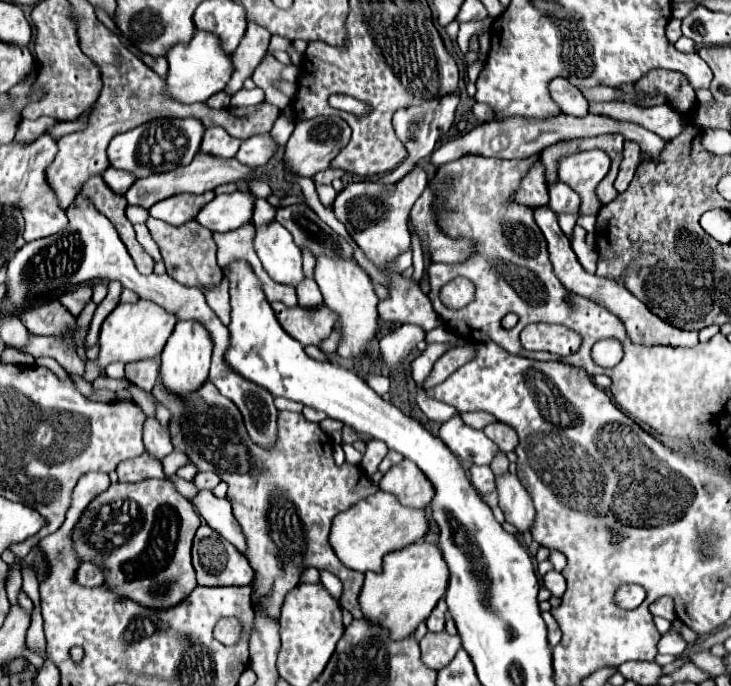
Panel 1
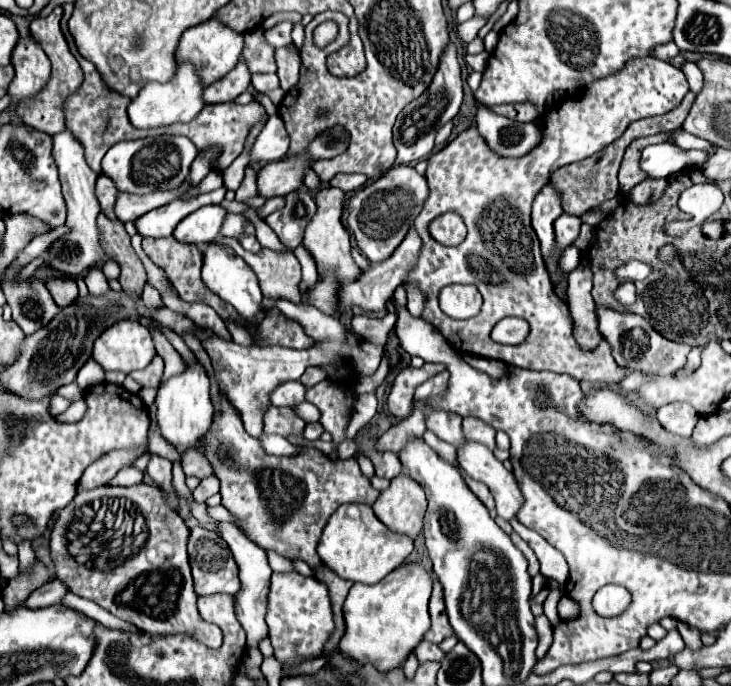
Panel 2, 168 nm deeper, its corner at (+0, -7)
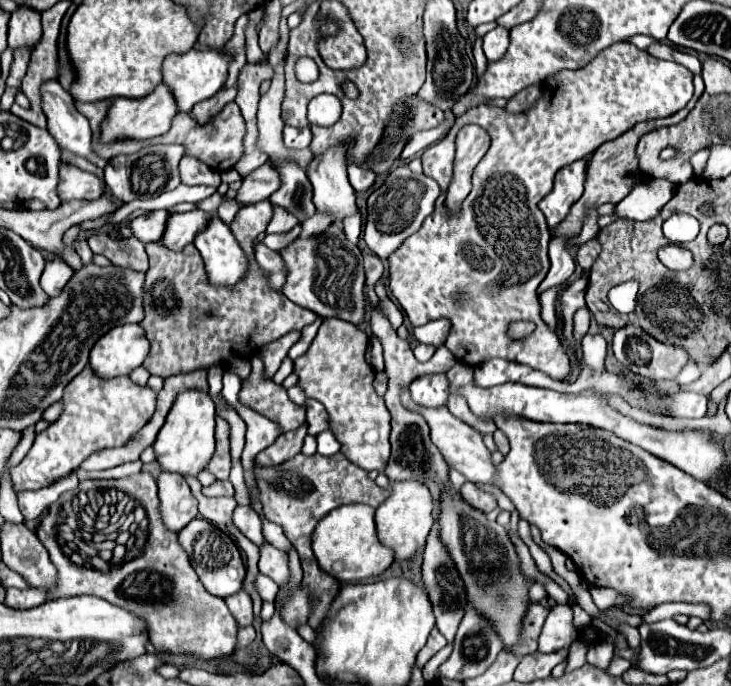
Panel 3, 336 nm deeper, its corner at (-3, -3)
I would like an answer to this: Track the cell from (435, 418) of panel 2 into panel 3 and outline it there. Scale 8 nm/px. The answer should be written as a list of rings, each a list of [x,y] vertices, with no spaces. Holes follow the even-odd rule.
[[[431,374],[431,376],[421,376],[411,382],[411,396],[417,404],[421,406],[445,406],[445,400],[449,396],[449,380],[445,374]]]

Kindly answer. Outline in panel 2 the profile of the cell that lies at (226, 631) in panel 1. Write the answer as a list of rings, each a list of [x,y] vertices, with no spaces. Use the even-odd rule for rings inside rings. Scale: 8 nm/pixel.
[[[138,484],[130,488],[102,486],[100,490],[78,494],[60,512],[52,528],[50,550],[52,550],[52,560],[56,564],[58,578],[64,580],[74,594],[94,600],[110,614],[134,624],[142,632],[148,632],[148,634],[186,632],[210,648],[220,648],[222,630],[214,624],[200,620],[198,616],[196,592],[194,592],[188,552],[186,552],[188,536],[190,536],[190,528],[180,518],[180,514],[174,508],[170,508],[162,488],[148,486],[148,484]],[[94,500],[102,504],[112,500],[112,506],[116,506],[112,508],[116,512],[112,520],[118,522],[118,528],[122,528],[118,532],[104,534],[104,540],[102,540],[102,542],[110,542],[108,546],[114,548],[110,552],[110,560],[106,562],[120,562],[116,568],[108,572],[80,566],[74,560],[74,556],[70,556],[68,542],[66,542],[68,528],[76,520],[76,510],[80,510],[86,504],[92,504]]]

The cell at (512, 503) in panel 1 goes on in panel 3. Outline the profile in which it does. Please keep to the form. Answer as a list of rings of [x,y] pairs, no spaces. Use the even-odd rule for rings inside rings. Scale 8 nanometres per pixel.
[[[407,388],[401,392],[401,402],[403,402],[405,408],[421,414],[427,420],[429,430],[431,430],[431,442],[441,450],[445,462],[451,468],[455,468],[457,472],[461,472],[469,482],[487,482],[487,484],[493,484],[495,466],[491,464],[491,452],[485,448],[483,438],[481,438],[481,434],[477,430],[469,428],[463,420],[455,418],[445,406],[443,408],[433,408],[433,410],[425,410],[425,406],[417,406],[411,400],[411,394],[409,394]]]

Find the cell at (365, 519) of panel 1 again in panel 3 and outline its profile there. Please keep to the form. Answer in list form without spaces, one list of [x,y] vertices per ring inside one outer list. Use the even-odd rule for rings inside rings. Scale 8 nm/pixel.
[[[347,504],[341,508],[331,510],[327,516],[321,518],[317,528],[313,530],[313,554],[317,558],[317,564],[325,570],[325,574],[335,576],[339,582],[361,582],[361,580],[371,580],[381,576],[391,564],[393,564],[393,552],[385,548],[377,536],[375,536],[375,520],[373,520],[375,510],[365,504]]]

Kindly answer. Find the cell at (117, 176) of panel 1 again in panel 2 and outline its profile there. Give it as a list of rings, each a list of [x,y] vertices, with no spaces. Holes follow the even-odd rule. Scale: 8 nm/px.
[[[100,174],[96,180],[96,196],[98,196],[98,202],[100,202],[102,210],[106,212],[106,216],[111,220],[116,220],[114,202],[116,202],[118,190],[114,190],[114,182],[110,182],[110,178],[106,178],[104,174]]]

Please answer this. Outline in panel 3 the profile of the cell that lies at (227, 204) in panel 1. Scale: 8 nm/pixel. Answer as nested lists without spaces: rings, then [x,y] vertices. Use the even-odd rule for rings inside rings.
[[[191,210],[185,214],[171,214],[161,242],[169,250],[179,252],[195,240],[197,232],[203,230],[211,218],[213,218],[213,214],[207,214],[203,210]]]

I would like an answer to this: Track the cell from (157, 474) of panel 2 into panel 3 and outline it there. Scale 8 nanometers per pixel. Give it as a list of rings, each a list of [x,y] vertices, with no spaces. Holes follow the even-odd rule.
[[[161,472],[157,478],[159,486],[159,512],[163,524],[171,532],[181,532],[193,518],[197,518],[197,500],[193,498],[187,482],[179,474]]]

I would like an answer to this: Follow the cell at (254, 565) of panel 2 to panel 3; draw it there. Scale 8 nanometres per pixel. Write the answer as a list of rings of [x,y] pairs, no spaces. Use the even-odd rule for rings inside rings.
[[[259,574],[257,580],[255,580],[255,586],[257,586],[257,592],[263,600],[273,600],[275,594],[277,594],[277,584],[273,580],[269,580],[267,576]]]

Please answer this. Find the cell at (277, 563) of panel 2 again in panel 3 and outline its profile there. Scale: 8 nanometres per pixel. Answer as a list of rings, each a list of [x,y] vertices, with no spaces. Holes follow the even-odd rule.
[[[237,506],[233,512],[233,522],[253,544],[259,546],[261,542],[265,542],[261,534],[261,520],[251,506]]]

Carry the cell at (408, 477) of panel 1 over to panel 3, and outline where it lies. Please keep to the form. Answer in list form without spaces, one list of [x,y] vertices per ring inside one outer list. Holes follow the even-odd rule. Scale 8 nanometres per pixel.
[[[415,480],[393,482],[391,496],[375,512],[375,524],[377,524],[379,542],[393,550],[395,562],[411,560],[415,552],[425,546],[425,538],[433,526],[431,508],[433,508],[431,494],[421,482],[415,482]]]

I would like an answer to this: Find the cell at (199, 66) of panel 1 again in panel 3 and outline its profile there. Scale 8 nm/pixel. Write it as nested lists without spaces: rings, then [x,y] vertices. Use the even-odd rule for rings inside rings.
[[[159,84],[149,96],[141,100],[129,100],[129,98],[117,98],[111,102],[109,112],[105,120],[101,122],[101,132],[99,132],[99,142],[109,144],[115,140],[147,140],[161,136],[169,130],[173,116],[177,114],[177,102],[173,94]]]

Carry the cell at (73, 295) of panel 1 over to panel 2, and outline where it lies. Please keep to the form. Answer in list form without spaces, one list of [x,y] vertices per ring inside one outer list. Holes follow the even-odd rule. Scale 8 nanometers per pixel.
[[[52,278],[46,282],[46,286],[60,308],[70,306],[78,298],[78,286],[72,278]]]

